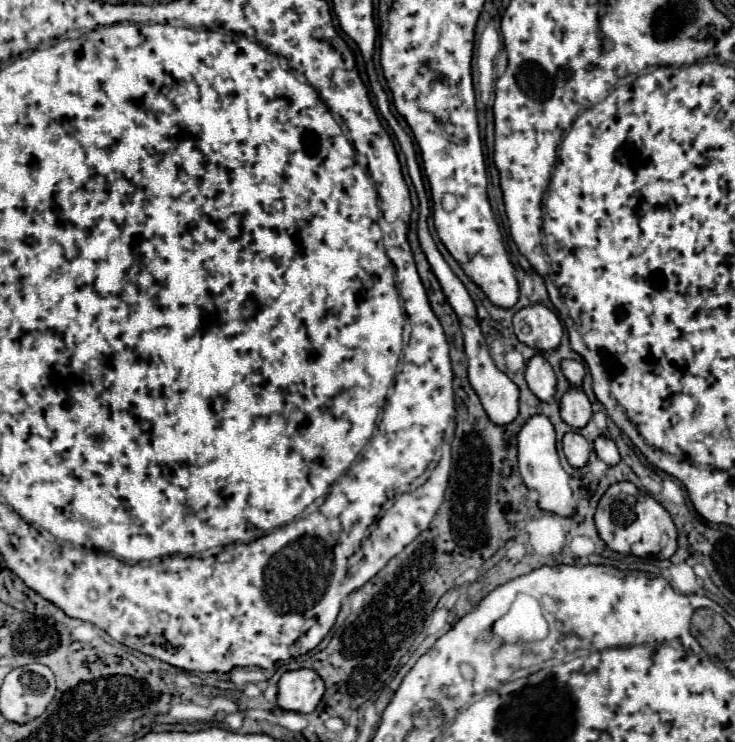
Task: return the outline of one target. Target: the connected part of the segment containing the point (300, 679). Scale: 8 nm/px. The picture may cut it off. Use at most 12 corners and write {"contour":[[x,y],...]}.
{"contour":[[315,670],[285,672],[277,704],[309,714],[325,684]]}

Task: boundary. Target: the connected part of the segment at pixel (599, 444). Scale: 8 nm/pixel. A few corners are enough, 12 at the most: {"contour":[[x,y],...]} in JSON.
{"contour":[[595,440],[595,452],[607,466],[621,460],[615,442]]}

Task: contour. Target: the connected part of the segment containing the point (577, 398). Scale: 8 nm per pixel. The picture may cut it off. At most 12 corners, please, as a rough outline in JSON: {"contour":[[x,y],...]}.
{"contour":[[581,388],[561,398],[561,418],[583,428],[591,418],[591,402]]}

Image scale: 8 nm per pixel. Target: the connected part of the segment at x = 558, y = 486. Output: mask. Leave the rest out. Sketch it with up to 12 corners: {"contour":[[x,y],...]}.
{"contour":[[533,416],[519,436],[519,472],[539,508],[573,516],[555,428]]}

